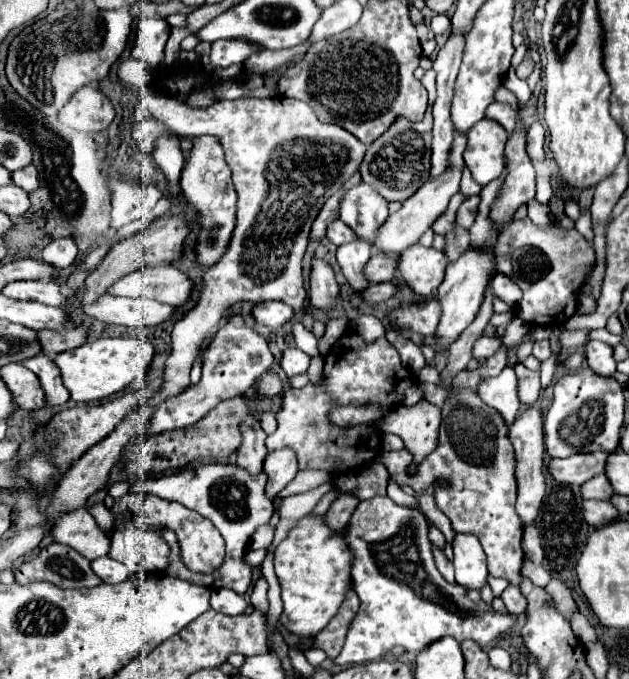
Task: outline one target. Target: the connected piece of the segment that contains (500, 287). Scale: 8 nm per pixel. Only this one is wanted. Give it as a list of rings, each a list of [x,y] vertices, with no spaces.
[[[497,273],[491,281],[491,289],[493,289],[493,295],[503,299],[507,305],[515,307],[519,301],[521,301],[521,289],[503,273]]]

